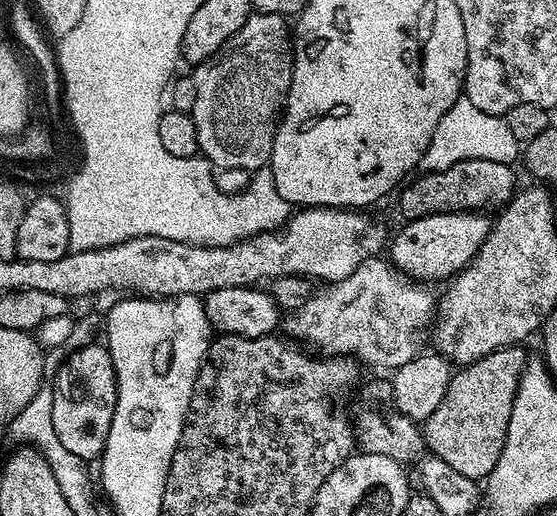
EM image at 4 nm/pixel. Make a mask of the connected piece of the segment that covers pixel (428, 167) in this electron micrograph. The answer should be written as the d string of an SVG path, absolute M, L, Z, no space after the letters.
M460 96L448 111L444 111L444 119L436 123L436 131L432 131L432 143L428 143L428 151L424 151L421 168L428 173L444 171L461 161L468 159L492 159L492 163L510 165L520 157L520 143L516 135L508 127L505 116L497 117L488 111L480 111L480 107L472 104L472 99Z

